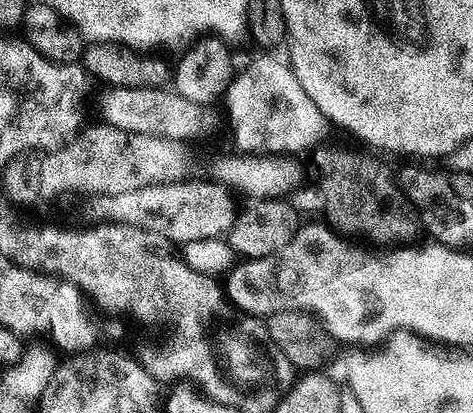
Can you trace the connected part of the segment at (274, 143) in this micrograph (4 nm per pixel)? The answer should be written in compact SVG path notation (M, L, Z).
M287 46L269 47L261 50L259 54L245 71L243 68L233 78L228 87L226 104L228 103L228 113L232 117L232 127L236 130L236 143L240 146L237 148L244 153L278 155L304 151L307 147L322 142L330 129L329 119L322 113L322 109L318 109L318 105L314 105L314 101L310 101L310 97L306 97L306 89L298 85L298 77L294 77Z

